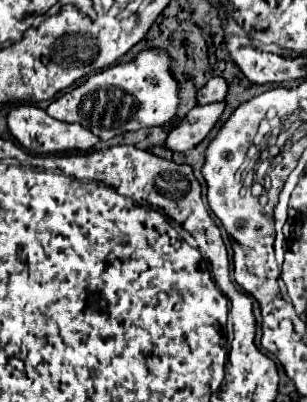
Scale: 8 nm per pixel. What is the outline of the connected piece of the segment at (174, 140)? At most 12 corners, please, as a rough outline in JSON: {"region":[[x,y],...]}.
{"region":[[224,102],[192,108],[166,146],[188,152],[216,126]]}

